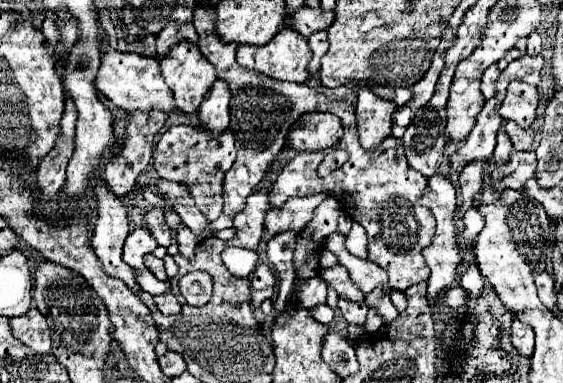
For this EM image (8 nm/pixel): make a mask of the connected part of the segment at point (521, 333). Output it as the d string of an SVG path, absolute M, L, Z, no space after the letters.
M512 321L512 345L516 347L516 351L522 355L522 357L532 357L534 353L535 338L534 332L530 326L526 326L520 321Z

